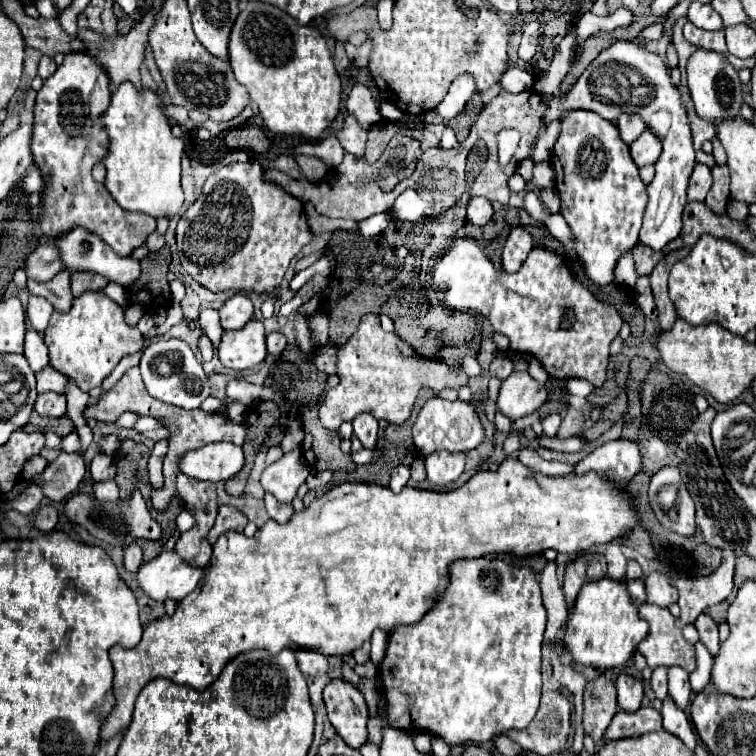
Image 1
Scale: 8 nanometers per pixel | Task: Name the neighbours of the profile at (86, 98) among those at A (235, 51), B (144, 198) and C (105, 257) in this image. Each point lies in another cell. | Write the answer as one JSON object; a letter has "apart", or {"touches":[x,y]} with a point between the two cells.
{"A":"apart","B":{"touches":[127,209]},"C":{"touches":[93,233]}}

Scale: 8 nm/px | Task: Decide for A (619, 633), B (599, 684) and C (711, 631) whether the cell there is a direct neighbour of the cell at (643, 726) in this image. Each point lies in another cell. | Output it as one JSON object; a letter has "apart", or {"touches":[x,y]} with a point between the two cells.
{"A":"apart","B":{"touches":[608,725]},"C":"apart"}

